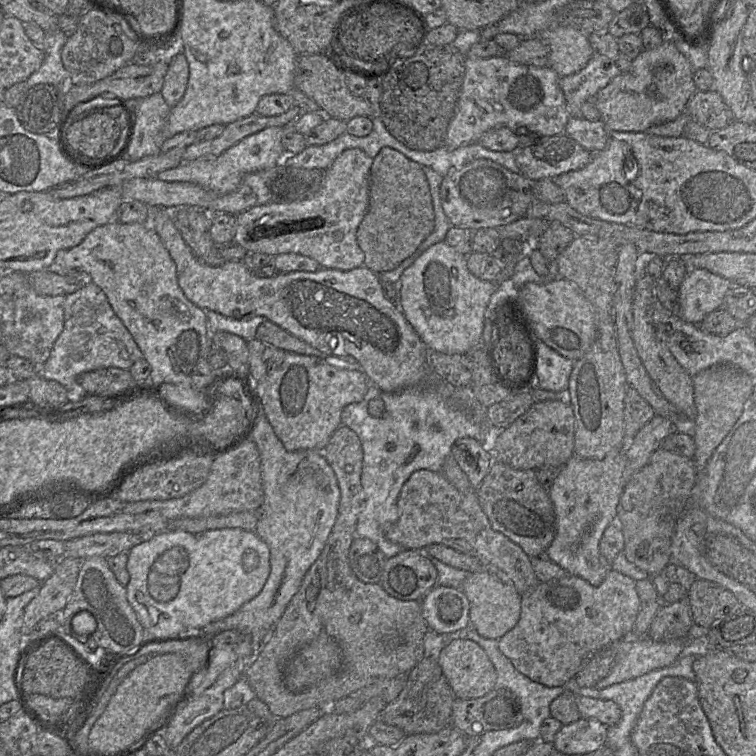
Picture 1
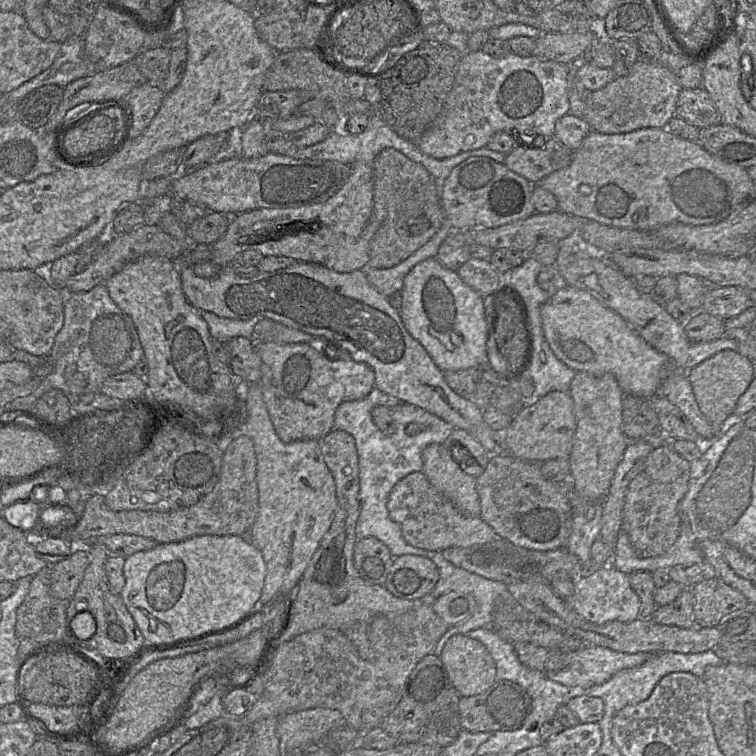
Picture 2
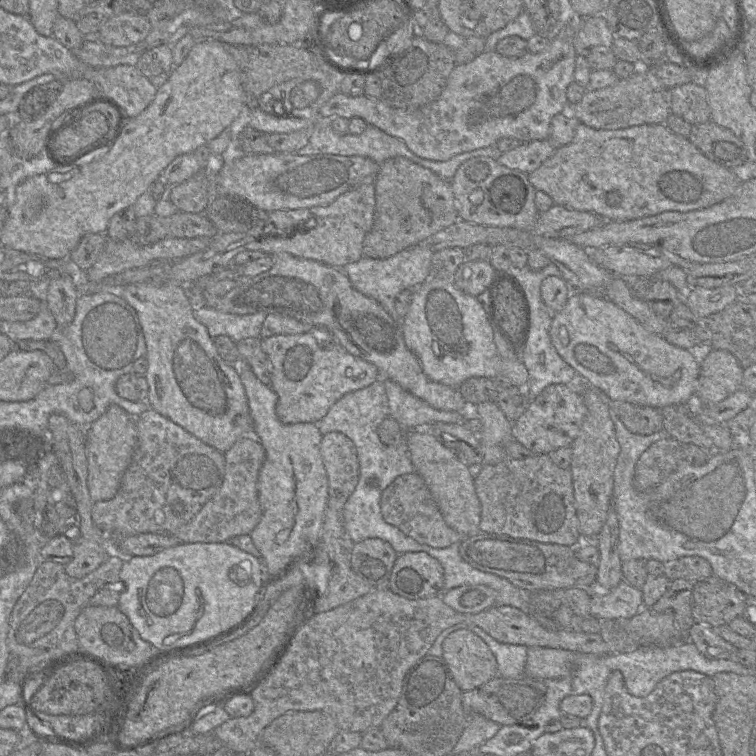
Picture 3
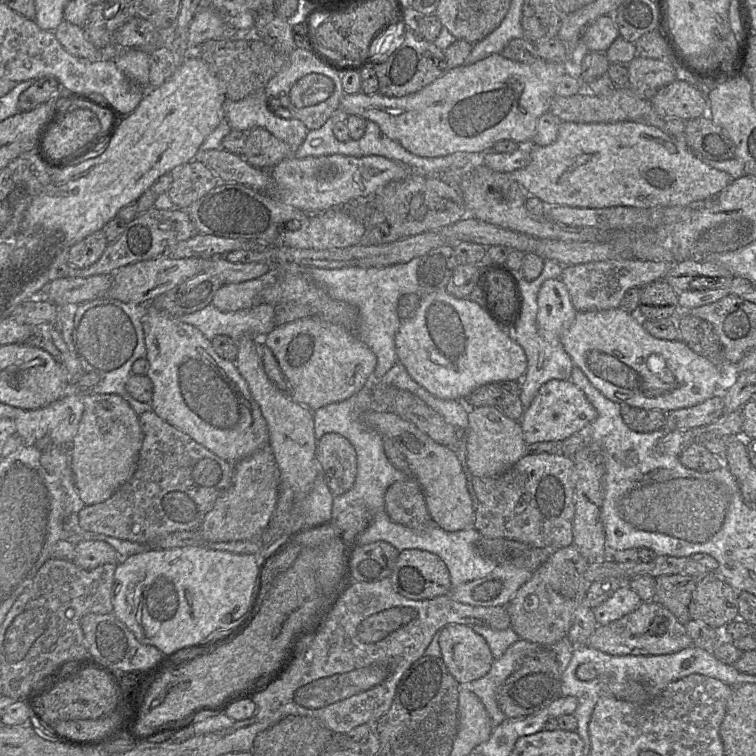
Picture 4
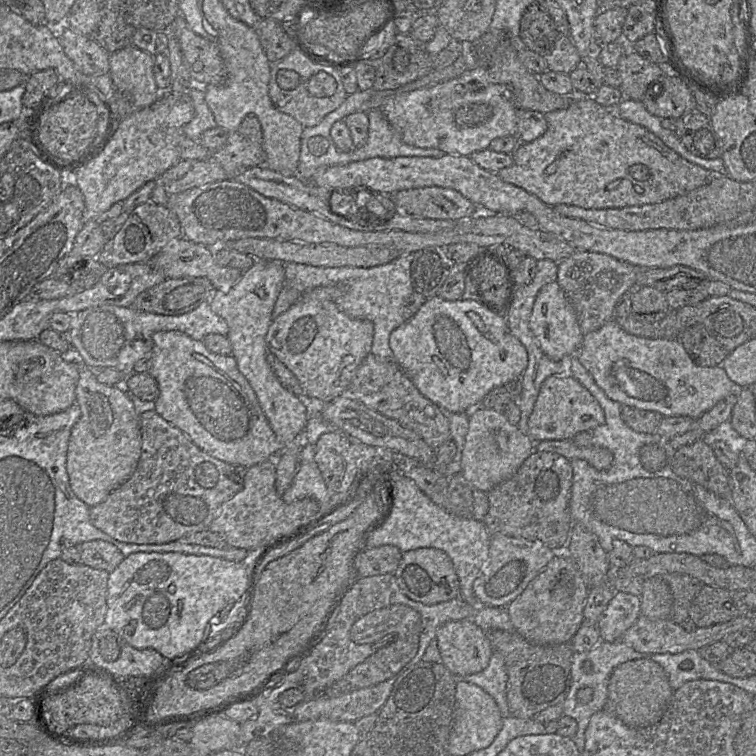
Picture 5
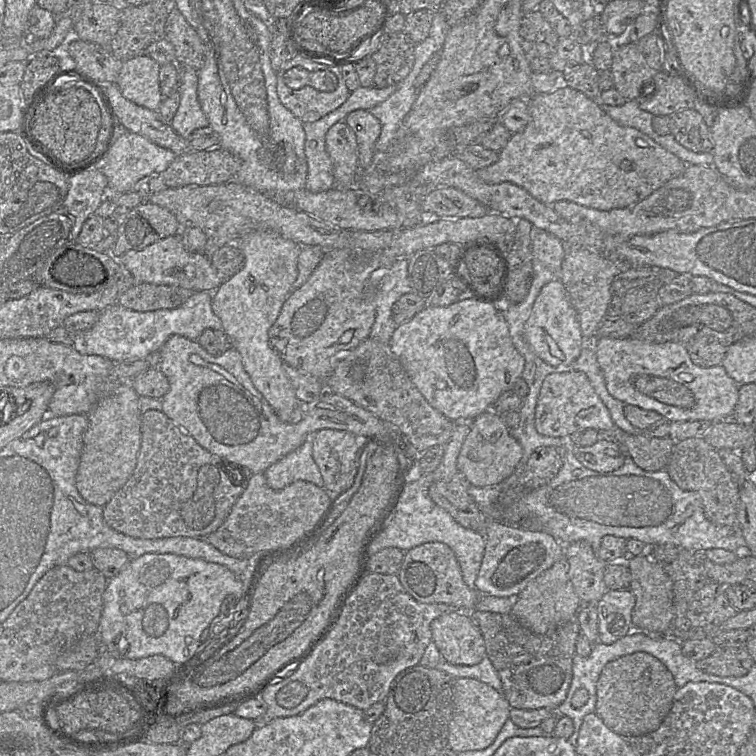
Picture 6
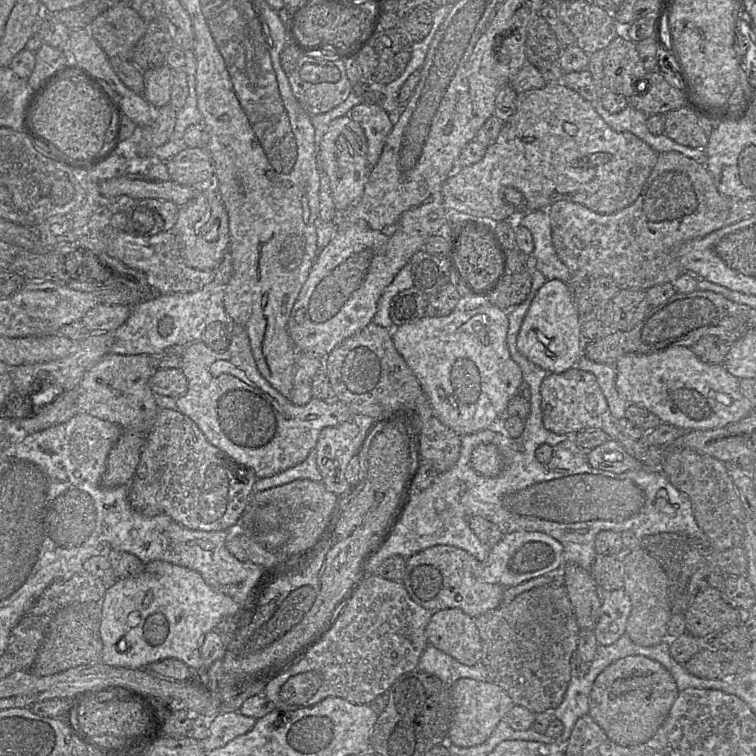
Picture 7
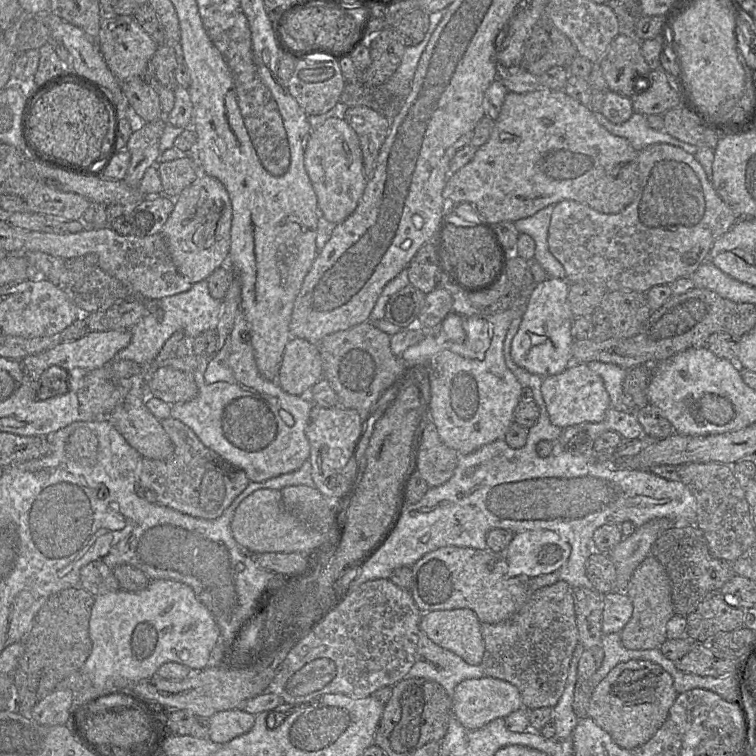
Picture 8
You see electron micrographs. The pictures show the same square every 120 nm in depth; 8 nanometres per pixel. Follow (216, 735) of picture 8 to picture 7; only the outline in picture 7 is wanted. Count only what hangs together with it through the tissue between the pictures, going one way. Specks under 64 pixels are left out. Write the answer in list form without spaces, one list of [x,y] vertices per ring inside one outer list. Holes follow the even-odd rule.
[[[236,711],[215,716],[210,720],[208,736],[202,740],[204,751],[211,752],[221,748],[236,737],[248,733],[256,721],[257,719]]]

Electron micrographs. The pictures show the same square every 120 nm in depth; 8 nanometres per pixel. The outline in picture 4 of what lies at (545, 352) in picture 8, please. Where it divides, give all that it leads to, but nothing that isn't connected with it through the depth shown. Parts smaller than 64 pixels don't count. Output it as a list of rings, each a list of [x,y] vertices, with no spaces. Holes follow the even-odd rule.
[[[560,278],[543,282],[538,293],[537,323],[548,339],[559,339],[577,313],[568,289]]]

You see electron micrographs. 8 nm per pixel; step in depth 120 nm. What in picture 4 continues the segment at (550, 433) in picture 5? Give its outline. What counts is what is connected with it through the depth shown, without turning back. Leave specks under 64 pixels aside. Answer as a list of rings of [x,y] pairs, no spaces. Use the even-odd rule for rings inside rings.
[[[551,379],[540,387],[519,423],[525,442],[532,444],[542,441],[564,441],[571,435],[585,430],[596,417],[595,407],[572,380]]]

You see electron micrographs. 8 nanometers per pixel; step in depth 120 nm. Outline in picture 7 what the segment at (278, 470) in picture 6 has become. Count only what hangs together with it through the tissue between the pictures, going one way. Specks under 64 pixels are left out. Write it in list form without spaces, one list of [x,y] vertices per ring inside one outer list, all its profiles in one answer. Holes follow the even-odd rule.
[[[313,448],[304,460],[295,466],[272,476],[257,479],[252,487],[252,492],[263,491],[301,478],[322,482],[322,475],[317,467],[316,455]]]

